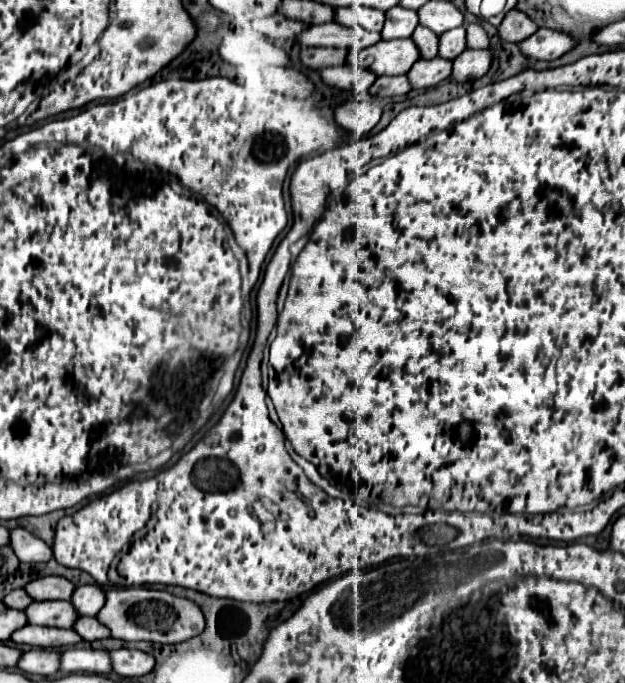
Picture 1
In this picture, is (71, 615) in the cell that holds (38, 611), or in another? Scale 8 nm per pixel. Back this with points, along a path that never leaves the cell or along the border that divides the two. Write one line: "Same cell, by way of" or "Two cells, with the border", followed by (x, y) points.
Same cell, by way of (69, 613)

